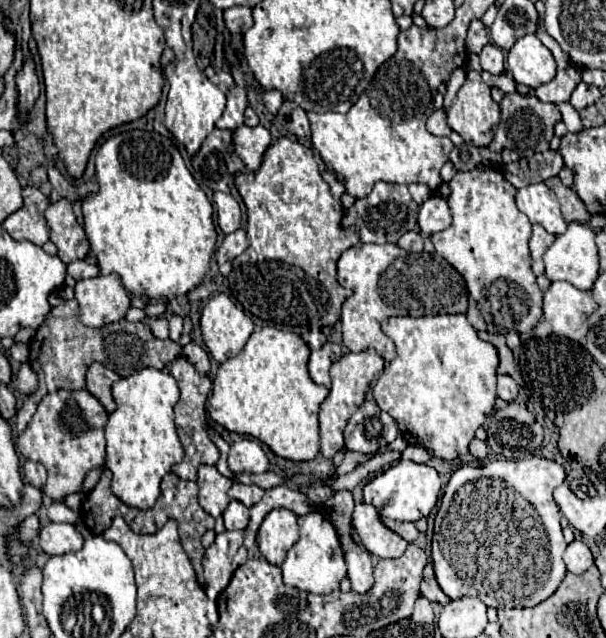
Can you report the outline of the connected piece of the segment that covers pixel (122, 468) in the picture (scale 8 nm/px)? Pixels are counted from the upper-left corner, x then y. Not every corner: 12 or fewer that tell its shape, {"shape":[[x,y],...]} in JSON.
{"shape":[[142,368],[112,384],[104,470],[128,506],[152,508],[184,456],[180,388]]}

